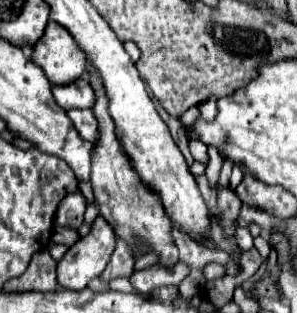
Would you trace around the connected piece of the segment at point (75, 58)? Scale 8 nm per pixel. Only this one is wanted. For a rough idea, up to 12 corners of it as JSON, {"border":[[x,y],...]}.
{"border":[[52,20],[32,62],[58,86],[86,72],[84,52]]}

